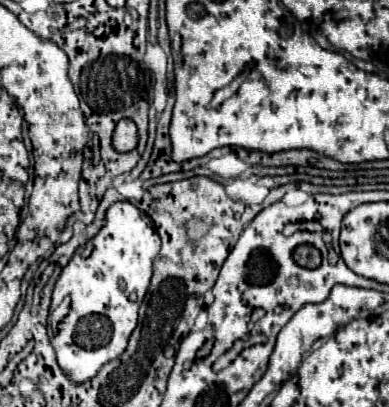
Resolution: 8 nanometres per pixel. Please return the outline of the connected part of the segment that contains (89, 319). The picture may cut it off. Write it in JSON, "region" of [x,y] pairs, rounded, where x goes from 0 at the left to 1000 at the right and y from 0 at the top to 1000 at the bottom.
{"region":[[[303,494],[278,509],[272,548],[247,572],[247,582],[237,582],[237,597],[242,597],[242,612],[231,631],[216,636],[206,622],[195,622],[180,636],[180,646],[159,661],[134,725],[134,759],[149,754],[170,730],[180,730],[175,774],[149,794],[149,818],[129,833],[129,843],[144,857],[149,897],[175,921],[175,931],[195,946],[237,931],[262,897],[298,882],[324,857],[329,828],[350,803],[355,754],[386,700],[391,646],[411,622],[411,582],[401,572],[396,543],[329,494]]]}

